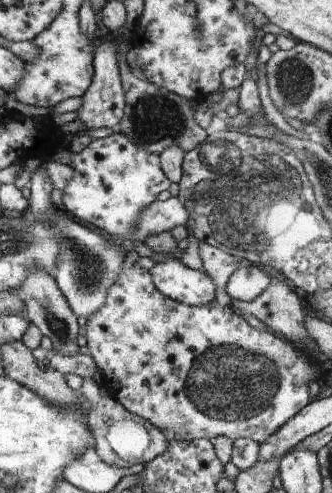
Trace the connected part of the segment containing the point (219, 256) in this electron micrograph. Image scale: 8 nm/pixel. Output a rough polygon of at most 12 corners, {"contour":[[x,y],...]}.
{"contour":[[203,242],[200,268],[216,287],[216,304],[233,299],[226,283],[240,261],[226,250]]}

